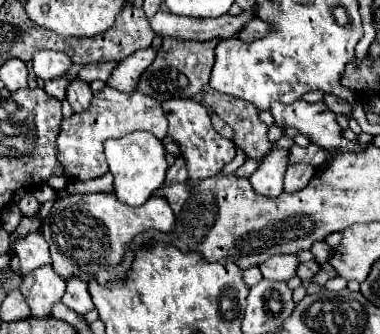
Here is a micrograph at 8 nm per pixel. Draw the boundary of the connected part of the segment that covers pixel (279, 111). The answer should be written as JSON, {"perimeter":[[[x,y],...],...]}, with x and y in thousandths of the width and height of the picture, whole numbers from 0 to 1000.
{"perimeter":[[[797,296],[766,308],[766,314],[745,314],[734,302],[724,302],[713,314],[713,344],[724,350],[729,374],[766,374],[776,386],[787,386],[797,404],[808,404],[818,416],[818,428],[834,428],[855,446],[897,446],[908,452],[929,452],[945,458],[955,446],[939,440],[934,422],[913,422],[897,410],[897,380],[882,362],[882,338],[866,332],[866,320],[845,302],[845,308],[808,308]]]}

